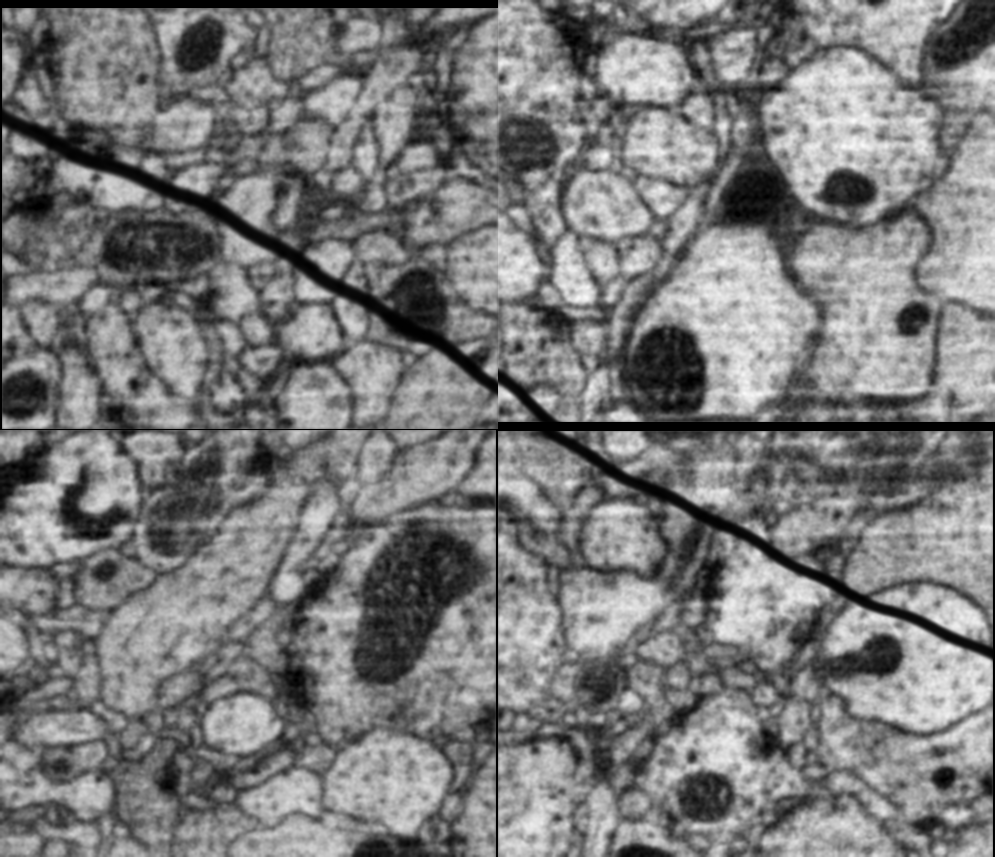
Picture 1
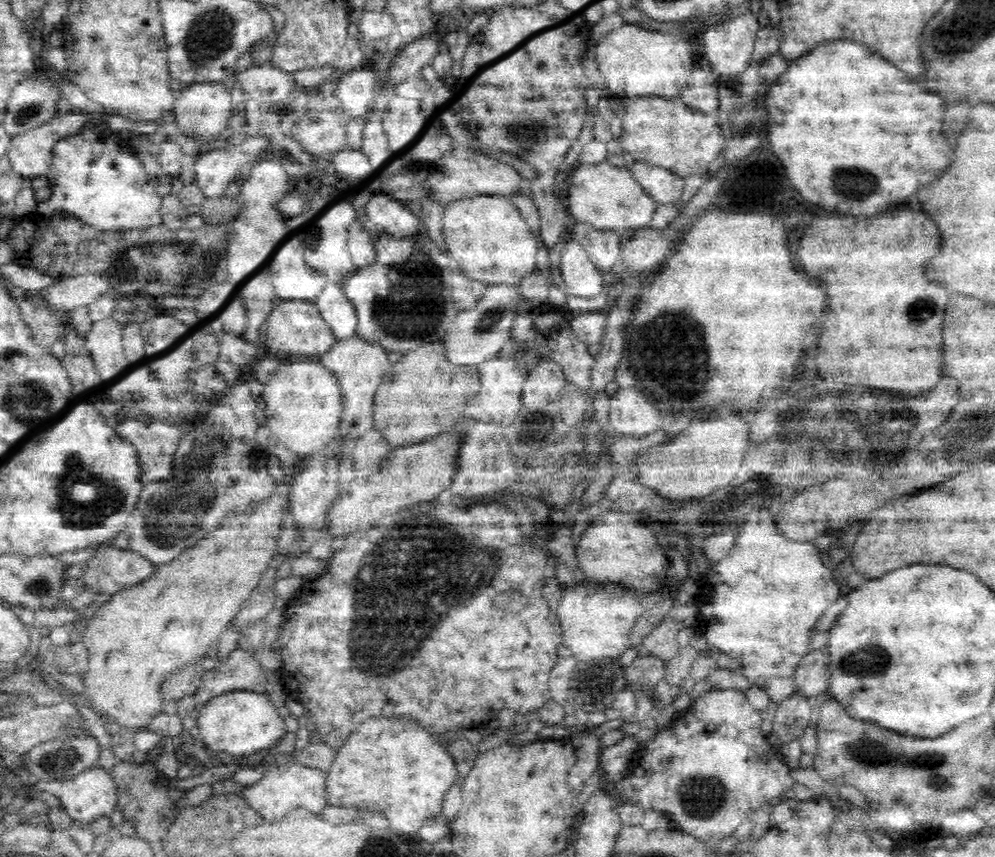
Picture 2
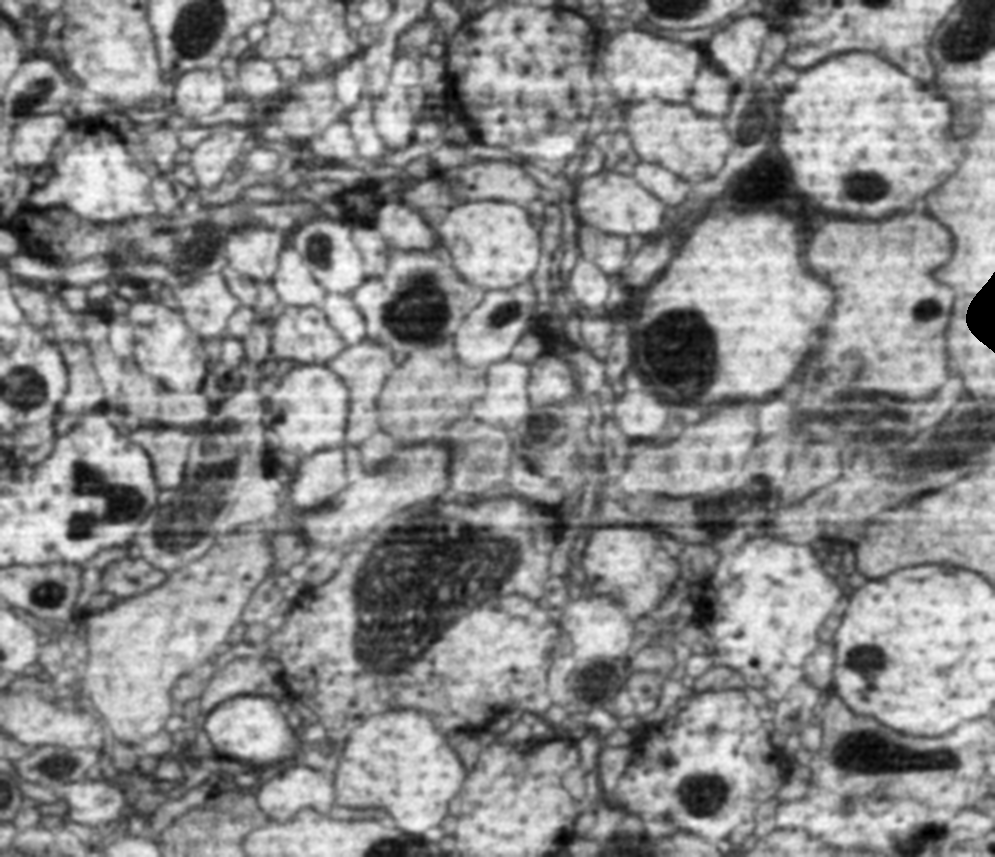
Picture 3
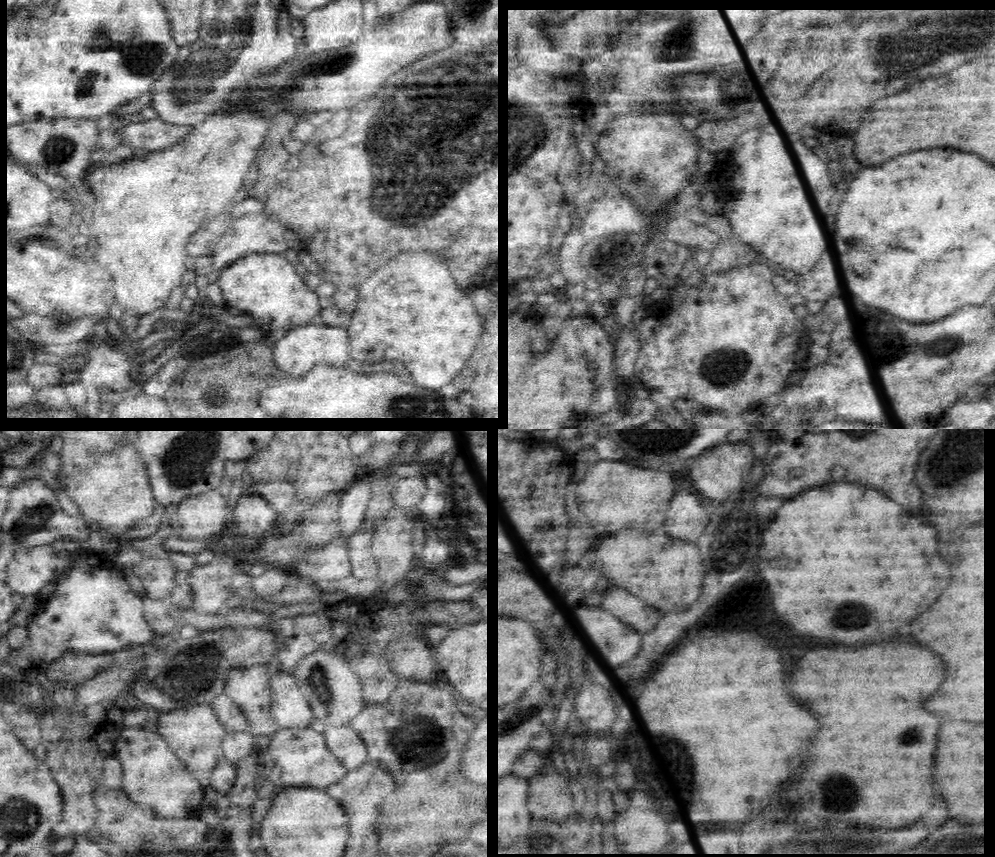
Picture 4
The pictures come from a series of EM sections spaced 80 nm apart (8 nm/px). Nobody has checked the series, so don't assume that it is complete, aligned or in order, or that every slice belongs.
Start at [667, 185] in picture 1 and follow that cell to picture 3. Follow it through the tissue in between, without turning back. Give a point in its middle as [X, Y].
[671, 188]

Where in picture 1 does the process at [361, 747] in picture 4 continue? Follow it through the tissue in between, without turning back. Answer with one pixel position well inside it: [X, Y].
[353, 310]

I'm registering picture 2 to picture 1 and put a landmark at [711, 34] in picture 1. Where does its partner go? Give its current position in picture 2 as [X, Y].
[709, 27]

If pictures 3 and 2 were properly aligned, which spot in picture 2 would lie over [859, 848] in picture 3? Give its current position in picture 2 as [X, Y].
[858, 847]

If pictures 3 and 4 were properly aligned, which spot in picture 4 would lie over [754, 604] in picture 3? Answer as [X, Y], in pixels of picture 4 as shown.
[776, 179]

